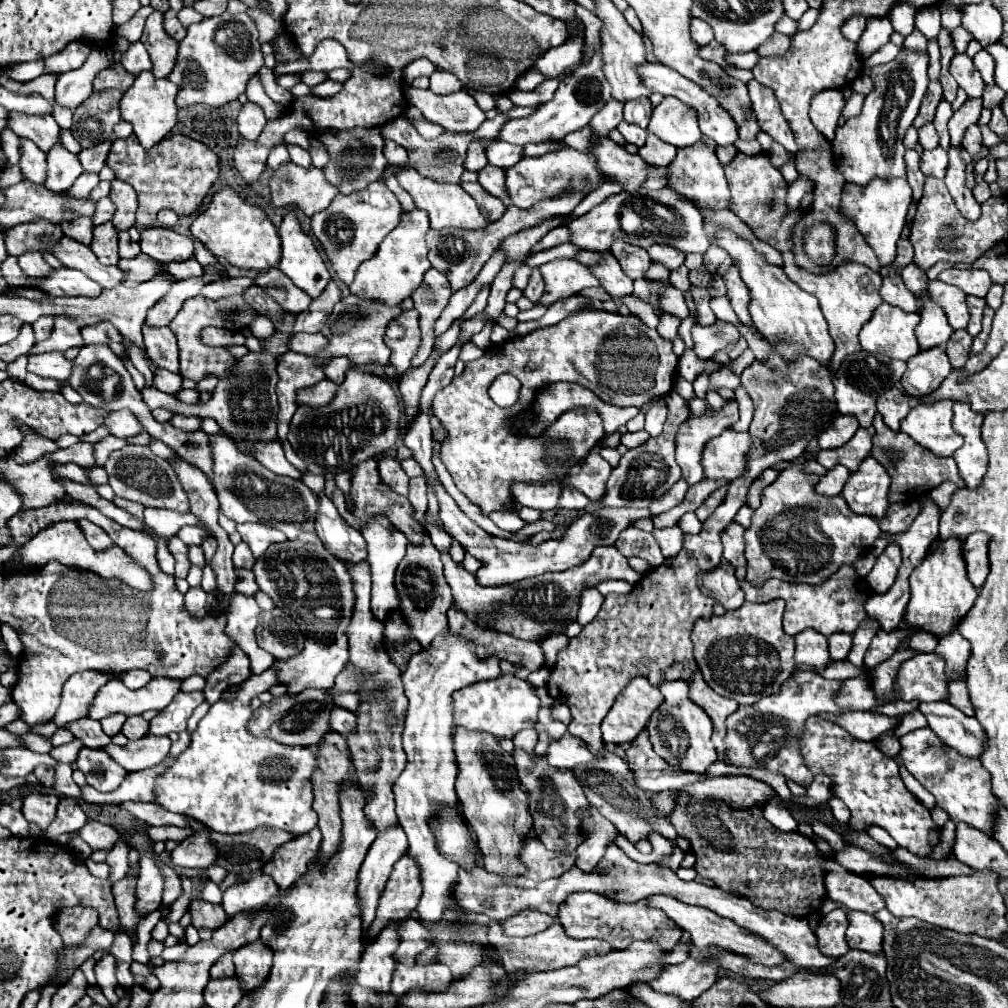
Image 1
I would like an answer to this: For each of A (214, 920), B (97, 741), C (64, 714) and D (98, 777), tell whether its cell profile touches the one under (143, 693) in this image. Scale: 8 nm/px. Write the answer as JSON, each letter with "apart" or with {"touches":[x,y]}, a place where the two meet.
{"A":"apart","B":{"touches":[93,718]},"C":{"touches":[95,694]},"D":"apart"}

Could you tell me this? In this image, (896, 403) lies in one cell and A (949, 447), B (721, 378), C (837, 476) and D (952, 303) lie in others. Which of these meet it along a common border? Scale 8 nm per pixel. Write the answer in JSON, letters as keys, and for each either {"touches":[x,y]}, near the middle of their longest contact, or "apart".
{"A":{"touches":[905,416]},"B":"apart","C":"apart","D":"apart"}

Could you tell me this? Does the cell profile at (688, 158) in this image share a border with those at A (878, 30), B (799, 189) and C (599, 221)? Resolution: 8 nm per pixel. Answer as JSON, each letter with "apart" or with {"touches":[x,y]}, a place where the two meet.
{"A":"apart","B":"apart","C":{"touches":[687,200]}}

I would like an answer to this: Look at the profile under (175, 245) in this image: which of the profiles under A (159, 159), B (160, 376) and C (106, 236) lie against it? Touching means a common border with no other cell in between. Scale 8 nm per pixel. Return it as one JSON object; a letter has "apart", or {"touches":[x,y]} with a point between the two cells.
{"A":{"touches":[147,226]},"B":"apart","C":"apart"}

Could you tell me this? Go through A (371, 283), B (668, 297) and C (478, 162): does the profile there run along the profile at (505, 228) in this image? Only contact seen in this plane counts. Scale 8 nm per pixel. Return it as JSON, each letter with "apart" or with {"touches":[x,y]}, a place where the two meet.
{"A":{"touches":[428,248]},"B":"apart","C":"apart"}

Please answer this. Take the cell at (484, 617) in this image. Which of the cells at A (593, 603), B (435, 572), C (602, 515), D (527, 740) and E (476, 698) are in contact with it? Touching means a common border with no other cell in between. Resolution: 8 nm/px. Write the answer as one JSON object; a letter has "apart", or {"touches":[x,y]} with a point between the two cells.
{"A":{"touches":[579,598]},"B":{"touches":[445,578]},"C":{"touches":[540,573]},"D":"apart","E":"apart"}

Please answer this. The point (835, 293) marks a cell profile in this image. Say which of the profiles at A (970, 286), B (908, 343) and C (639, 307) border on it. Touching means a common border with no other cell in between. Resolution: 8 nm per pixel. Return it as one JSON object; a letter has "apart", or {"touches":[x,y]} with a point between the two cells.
{"A":"apart","B":{"touches":[866,323]},"C":"apart"}

